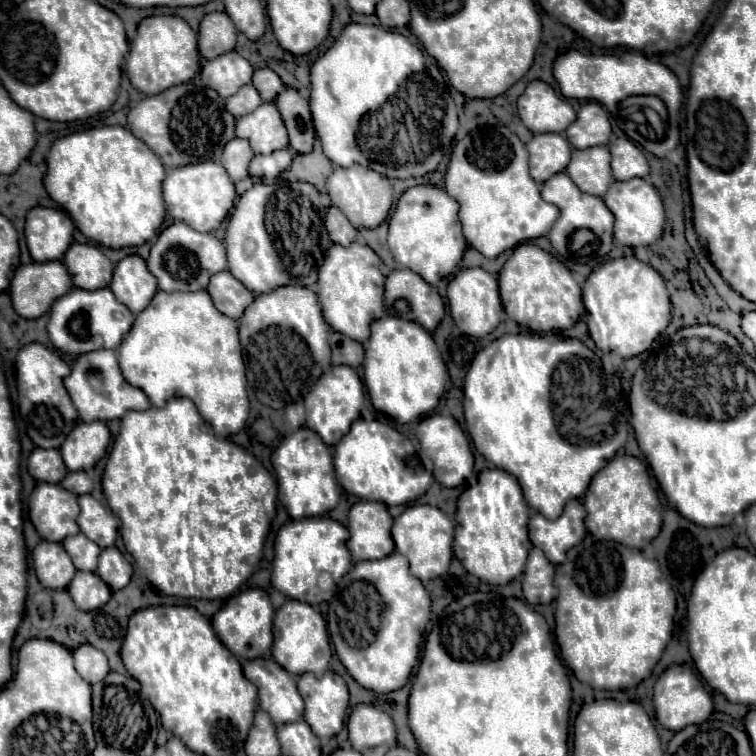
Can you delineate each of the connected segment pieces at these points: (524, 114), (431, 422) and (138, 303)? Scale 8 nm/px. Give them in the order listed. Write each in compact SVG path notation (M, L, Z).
M544 81L528 83L518 99L518 114L532 133L564 133L576 111Z
M436 413L436 415L424 417L416 429L416 439L420 441L420 447L424 449L424 453L432 459L434 477L440 485L458 487L460 483L470 479L470 475L474 471L474 455L472 455L472 449L470 449L470 443L466 439L464 431L460 429L458 421L452 415Z
M128 255L116 265L110 289L120 303L126 303L130 311L140 313L148 307L158 285L146 267L146 261L140 255Z

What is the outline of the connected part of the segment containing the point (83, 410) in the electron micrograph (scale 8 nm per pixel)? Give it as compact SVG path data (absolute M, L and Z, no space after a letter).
M102 349L76 357L72 373L64 379L64 385L70 393L74 407L80 413L80 421L112 421L112 419L122 419L124 411L150 409L148 395L142 389L126 383L126 379L122 377L114 351Z

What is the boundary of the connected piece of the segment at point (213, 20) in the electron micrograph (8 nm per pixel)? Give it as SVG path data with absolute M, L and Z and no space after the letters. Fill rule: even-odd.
M208 13L198 31L198 51L204 59L214 59L236 47L236 27L226 13Z

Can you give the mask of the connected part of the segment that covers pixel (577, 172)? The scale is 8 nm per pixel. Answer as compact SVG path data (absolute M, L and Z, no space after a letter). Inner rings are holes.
M590 147L590 149L574 149L572 161L566 167L572 181L590 195L604 197L612 179L610 171L610 151L608 147Z

